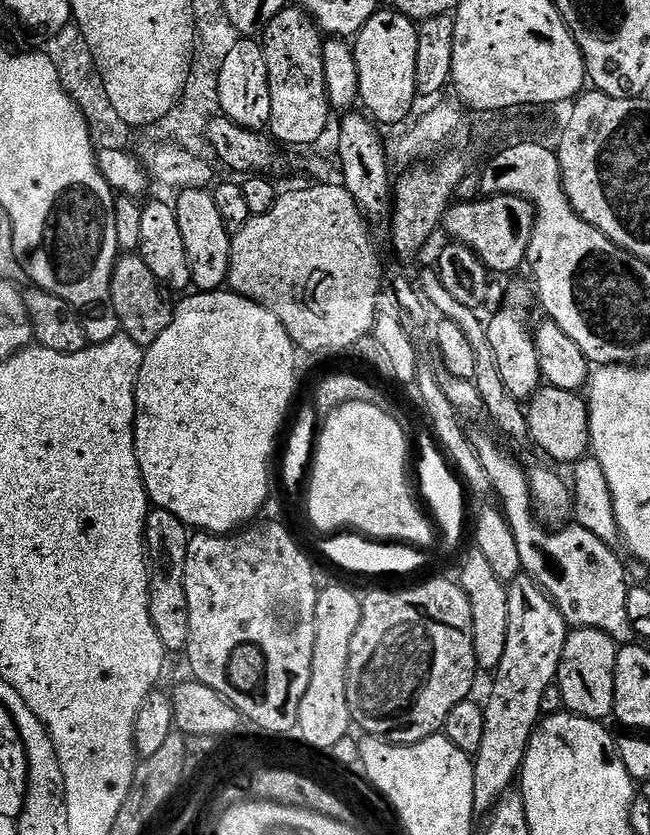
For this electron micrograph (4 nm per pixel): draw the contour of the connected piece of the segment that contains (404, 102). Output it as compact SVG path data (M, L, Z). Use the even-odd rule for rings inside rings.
M378 10L354 37L358 62L358 86L363 111L377 125L400 124L418 103L418 28L408 16L391 10Z

